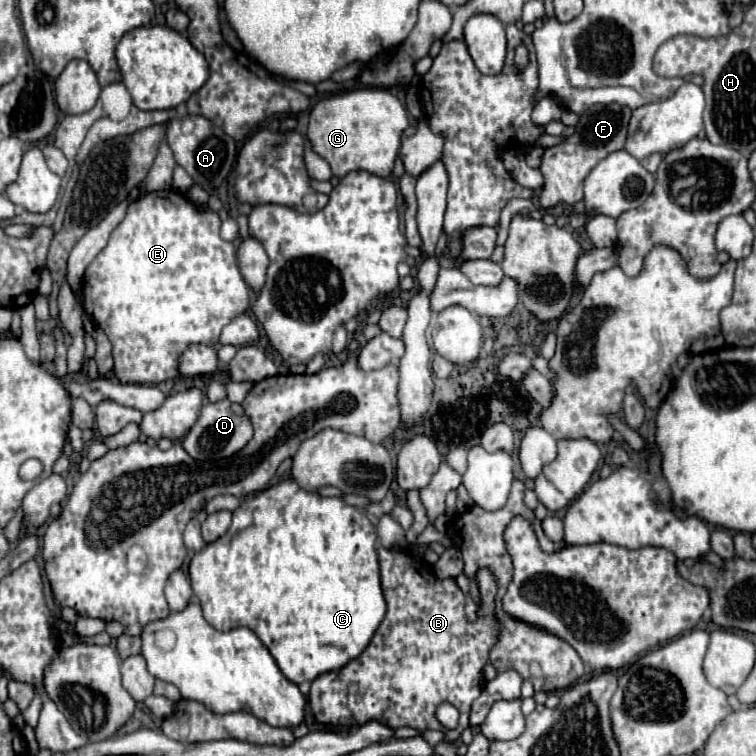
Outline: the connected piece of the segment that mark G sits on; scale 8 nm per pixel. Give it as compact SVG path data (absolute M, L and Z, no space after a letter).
M353 88L321 98L311 114L307 138L313 150L325 158L337 178L353 170L367 170L381 178L391 176L395 156L401 148L401 134L407 128L407 110L387 88Z

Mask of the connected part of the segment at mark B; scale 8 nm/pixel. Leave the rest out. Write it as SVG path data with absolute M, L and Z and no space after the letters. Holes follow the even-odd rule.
M377 546L377 554L387 614L361 656L345 664L341 670L321 674L313 680L309 692L309 706L317 722L321 724L359 726L369 720L379 720L391 728L411 726L419 732L439 730L443 732L445 742L455 742L461 738L461 732L469 726L471 704L481 694L481 670L487 664L489 650L497 640L495 618L485 616L485 610L479 608L479 618L475 622L469 622L465 614L465 594L459 590L455 580L433 580L429 572L421 564L417 564L417 560L413 560L407 552L391 552L383 546ZM441 702L451 702L461 710L459 726L451 730L451 734L435 718L435 708Z

